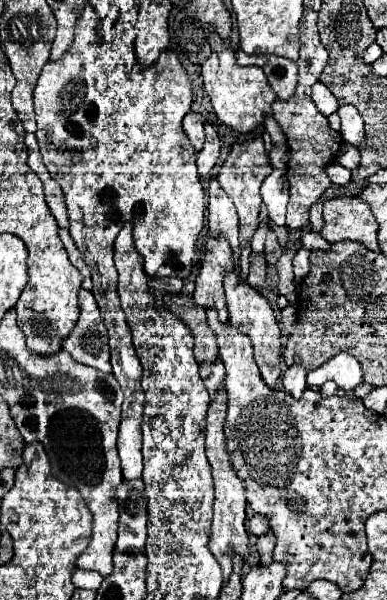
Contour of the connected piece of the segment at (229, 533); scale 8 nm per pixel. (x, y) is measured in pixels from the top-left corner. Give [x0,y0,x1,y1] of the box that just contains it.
[206,389,250,583]

